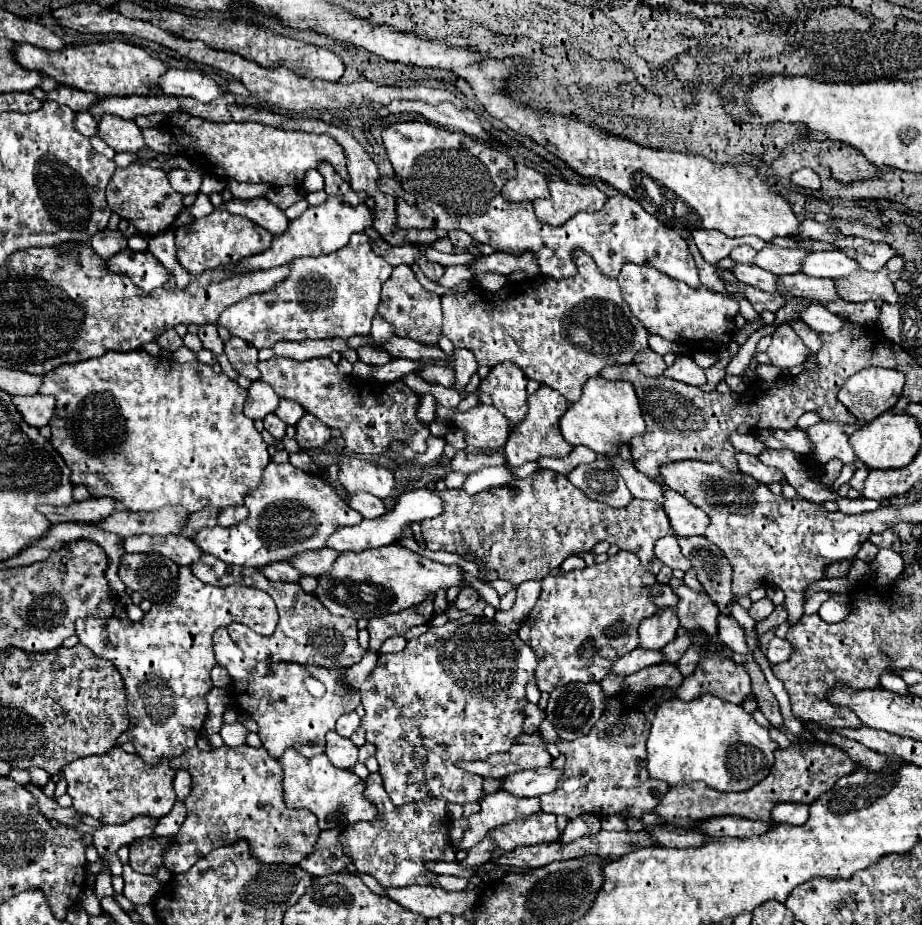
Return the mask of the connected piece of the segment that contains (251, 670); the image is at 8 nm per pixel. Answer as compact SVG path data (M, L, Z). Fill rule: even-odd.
M227 628L215 632L215 658L217 664L225 666L233 678L229 696L239 708L249 712L249 716L259 726L259 738L263 748L279 758L287 748L295 748L299 754L311 758L325 752L325 734L335 728L335 722L345 712L353 712L359 706L359 686L373 672L377 654L367 652L363 660L351 668L333 668L325 670L319 666L301 666L301 664L263 664L243 656L239 646L229 638ZM305 678L317 678L325 684L327 692L323 698L313 698L305 688Z

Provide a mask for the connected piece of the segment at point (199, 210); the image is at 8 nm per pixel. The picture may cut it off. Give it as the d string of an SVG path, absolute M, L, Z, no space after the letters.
M199 194L197 196L197 200L195 200L195 204L191 206L191 208L185 208L183 210L183 214L179 214L179 218L175 220L175 228L177 226L183 226L183 224L187 224L189 220L197 220L197 218L203 218L203 216L207 216L207 214L211 214L215 208L211 206L211 202L209 202L209 196L205 196L205 194Z

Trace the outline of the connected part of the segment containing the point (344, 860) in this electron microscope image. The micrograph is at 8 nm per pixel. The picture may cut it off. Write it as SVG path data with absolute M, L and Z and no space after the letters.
M345 826L321 830L315 850L299 866L307 870L311 876L326 876L344 870L351 863L351 859L341 850L338 841L343 830Z

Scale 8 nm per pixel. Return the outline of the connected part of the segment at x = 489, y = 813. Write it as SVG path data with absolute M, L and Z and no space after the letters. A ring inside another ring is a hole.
M503 790L483 798L483 810L469 816L469 826L463 838L457 842L459 850L469 850L481 842L489 830L503 826L515 818L525 818L541 810L539 798L517 798Z

